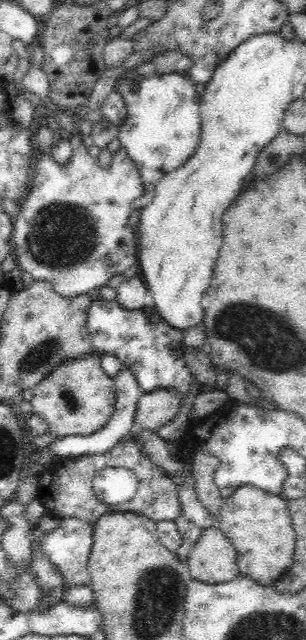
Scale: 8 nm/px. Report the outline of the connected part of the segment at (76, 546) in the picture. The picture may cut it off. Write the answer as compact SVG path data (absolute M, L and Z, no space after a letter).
M61 518L61 522L51 530L41 530L39 526L31 526L27 538L31 542L31 550L39 550L41 556L59 570L65 588L91 588L91 576L87 566L93 550L93 540L95 540L93 524L77 518Z

